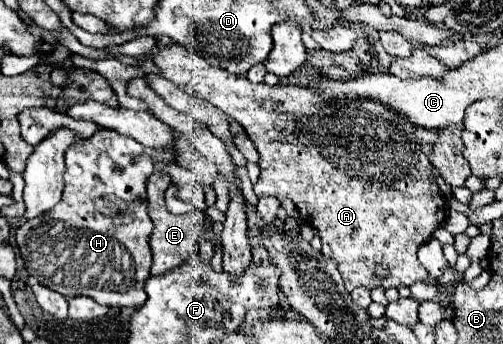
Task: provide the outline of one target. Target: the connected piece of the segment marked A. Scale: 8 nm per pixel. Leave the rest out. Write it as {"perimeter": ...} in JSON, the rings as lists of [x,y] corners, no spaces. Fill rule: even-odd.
{"perimeter":[[[170,43],[166,47],[160,47],[160,45],[154,45],[154,49],[150,51],[150,61],[158,67],[158,75],[162,75],[164,79],[176,83],[178,87],[182,87],[186,93],[194,95],[194,97],[202,97],[204,101],[212,103],[214,107],[218,107],[220,111],[224,111],[230,119],[238,121],[244,131],[248,133],[248,137],[252,139],[252,143],[256,145],[258,153],[260,153],[260,177],[258,177],[258,183],[254,185],[254,193],[258,197],[262,195],[274,195],[274,197],[290,197],[298,209],[298,213],[302,215],[302,221],[308,223],[310,227],[314,227],[322,239],[322,255],[324,257],[330,257],[338,263],[338,269],[344,277],[344,285],[348,291],[354,291],[356,287],[366,287],[366,289],[374,289],[374,287],[410,287],[414,281],[424,281],[428,277],[428,271],[420,265],[418,257],[416,257],[416,251],[422,243],[426,243],[428,239],[432,239],[432,233],[446,221],[446,211],[448,211],[448,205],[446,205],[446,199],[444,195],[438,191],[438,185],[436,185],[436,177],[438,177],[438,171],[432,167],[430,159],[428,159],[428,153],[432,151],[432,143],[436,141],[436,131],[434,129],[416,129],[414,125],[410,125],[406,119],[402,119],[396,111],[392,109],[382,109],[380,103],[374,103],[374,101],[340,101],[336,105],[326,105],[322,103],[322,95],[318,95],[316,91],[312,89],[306,89],[306,87],[296,87],[296,85],[274,85],[274,87],[268,87],[266,83],[250,83],[244,75],[238,77],[238,75],[230,75],[226,73],[226,69],[222,67],[212,67],[204,57],[200,55],[194,55],[192,51],[188,51],[186,47],[182,45],[176,45],[176,43]],[[374,263],[384,263],[390,267],[390,277],[388,279],[378,279],[374,277]]]}

